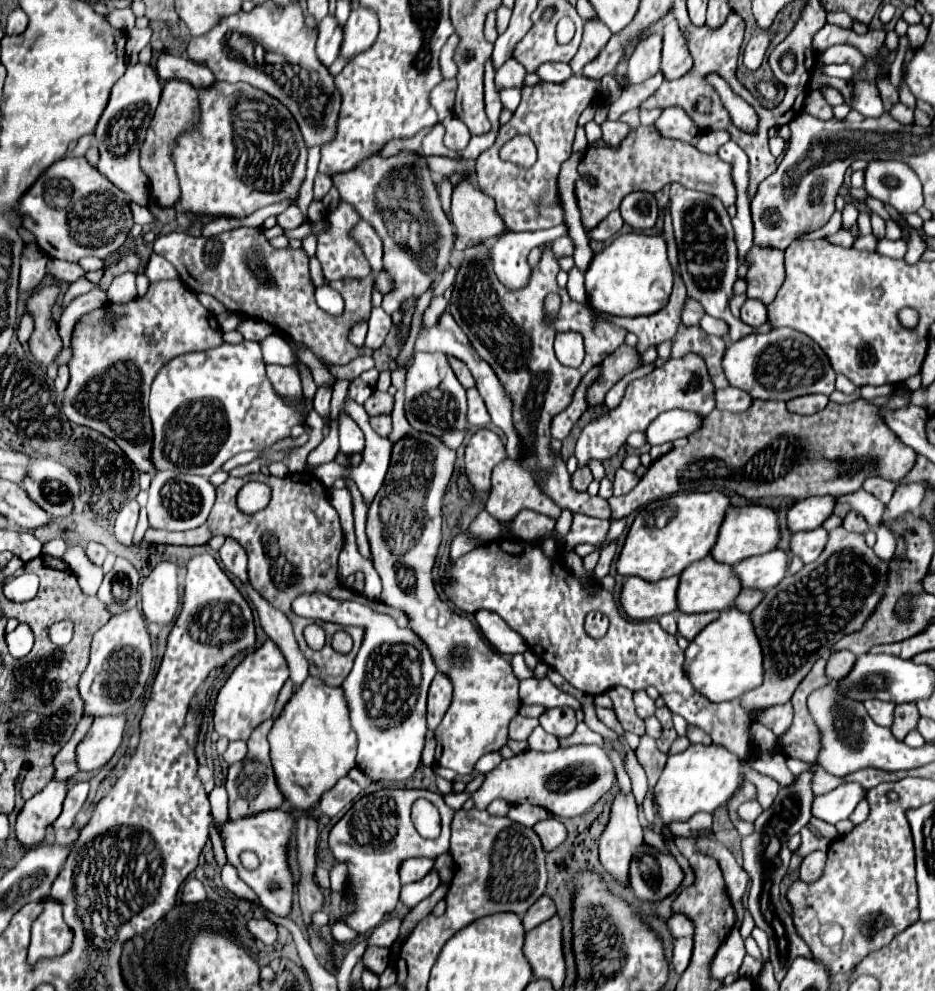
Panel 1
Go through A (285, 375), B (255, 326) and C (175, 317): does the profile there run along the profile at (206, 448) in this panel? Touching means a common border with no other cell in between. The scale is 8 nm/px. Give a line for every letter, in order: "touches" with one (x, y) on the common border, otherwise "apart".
A: touches (272, 385)
B: touches (251, 340)
C: touches (149, 394)

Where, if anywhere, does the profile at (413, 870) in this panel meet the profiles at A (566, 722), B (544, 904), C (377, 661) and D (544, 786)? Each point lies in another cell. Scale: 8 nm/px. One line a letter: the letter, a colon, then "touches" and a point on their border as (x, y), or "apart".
A: apart
B: apart
C: apart
D: apart

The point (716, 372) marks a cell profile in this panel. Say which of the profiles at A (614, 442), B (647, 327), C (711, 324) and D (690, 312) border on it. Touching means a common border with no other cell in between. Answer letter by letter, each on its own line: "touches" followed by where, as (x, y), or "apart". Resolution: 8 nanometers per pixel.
A: touches (704, 362)
B: touches (676, 331)
C: touches (711, 334)
D: touches (690, 325)

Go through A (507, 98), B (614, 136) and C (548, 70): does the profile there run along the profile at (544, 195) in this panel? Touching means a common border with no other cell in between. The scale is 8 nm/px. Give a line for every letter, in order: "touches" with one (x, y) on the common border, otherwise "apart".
A: touches (519, 102)
B: apart
C: touches (559, 82)

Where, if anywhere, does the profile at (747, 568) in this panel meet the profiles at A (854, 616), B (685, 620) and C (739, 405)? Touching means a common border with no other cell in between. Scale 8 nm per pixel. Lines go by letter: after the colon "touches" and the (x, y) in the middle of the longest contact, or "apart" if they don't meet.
A: touches (776, 585)
B: apart
C: apart

